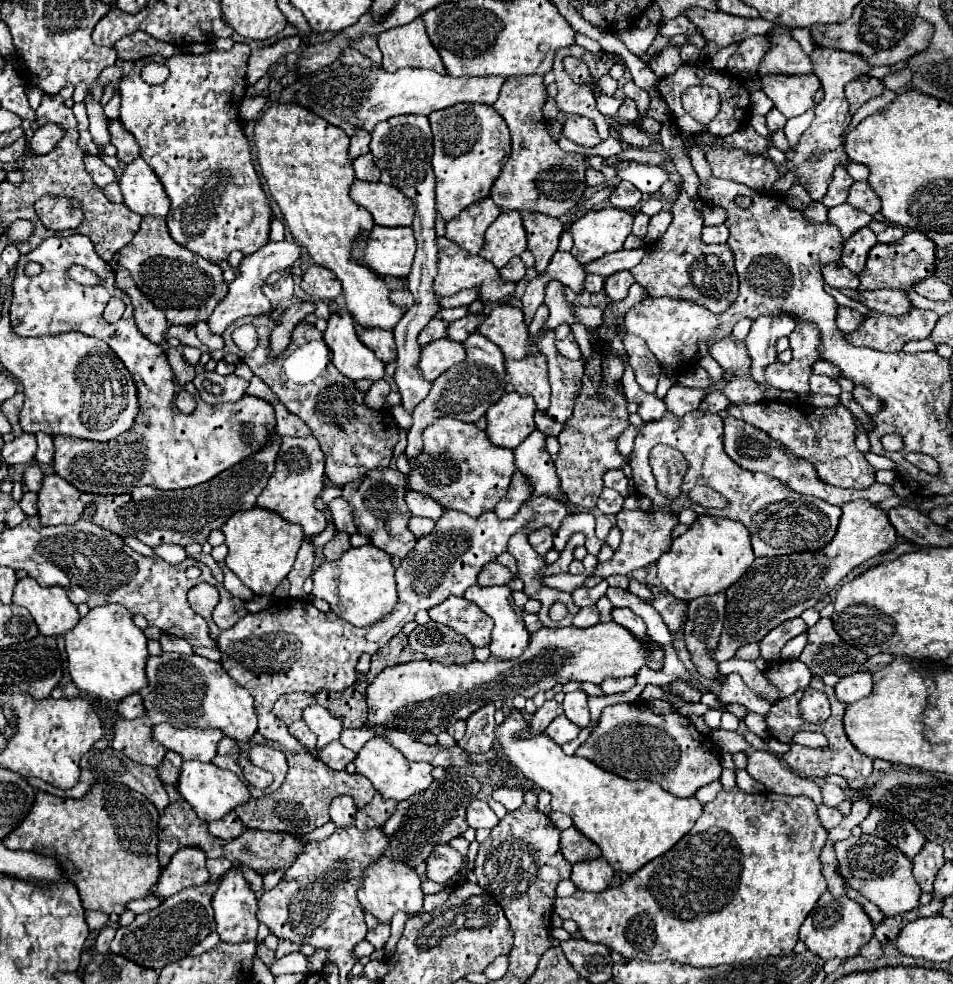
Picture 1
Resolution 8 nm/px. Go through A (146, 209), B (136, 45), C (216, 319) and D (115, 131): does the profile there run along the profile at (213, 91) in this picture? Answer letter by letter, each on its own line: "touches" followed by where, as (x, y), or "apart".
A: touches (160, 182)
B: touches (156, 54)
C: touches (256, 249)
D: touches (132, 134)

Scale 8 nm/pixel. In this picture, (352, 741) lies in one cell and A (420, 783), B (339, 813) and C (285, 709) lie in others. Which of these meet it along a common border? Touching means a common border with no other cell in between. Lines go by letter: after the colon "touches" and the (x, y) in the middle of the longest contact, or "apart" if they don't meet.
A: touches (368, 741)
B: apart
C: apart

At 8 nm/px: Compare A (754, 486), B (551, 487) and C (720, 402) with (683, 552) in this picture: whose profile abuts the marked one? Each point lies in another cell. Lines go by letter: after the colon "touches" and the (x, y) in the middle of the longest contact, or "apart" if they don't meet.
A: touches (737, 521)
B: apart
C: apart

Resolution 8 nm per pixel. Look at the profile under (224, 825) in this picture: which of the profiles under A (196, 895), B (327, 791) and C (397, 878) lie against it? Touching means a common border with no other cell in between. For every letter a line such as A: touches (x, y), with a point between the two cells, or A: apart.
A: apart
B: touches (239, 818)
C: apart

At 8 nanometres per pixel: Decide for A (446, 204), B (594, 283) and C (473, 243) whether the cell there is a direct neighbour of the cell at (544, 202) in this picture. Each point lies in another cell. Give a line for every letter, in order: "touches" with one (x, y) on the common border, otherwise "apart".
A: touches (511, 145)
B: apart
C: touches (495, 203)

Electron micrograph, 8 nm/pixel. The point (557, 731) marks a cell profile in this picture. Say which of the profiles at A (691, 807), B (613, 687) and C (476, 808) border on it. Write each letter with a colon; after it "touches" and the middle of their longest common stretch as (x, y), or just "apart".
A: touches (551, 738)
B: apart
C: apart

